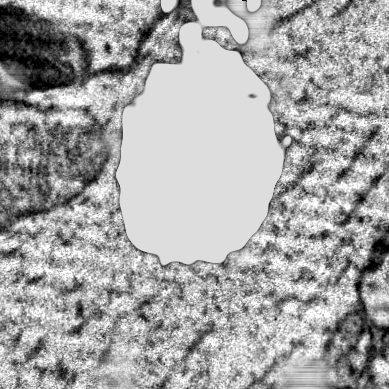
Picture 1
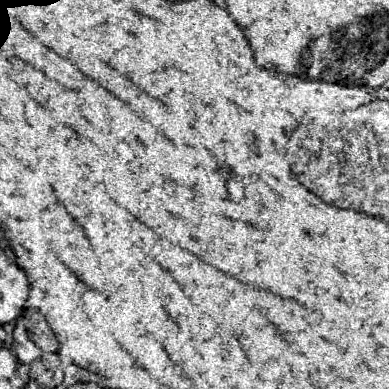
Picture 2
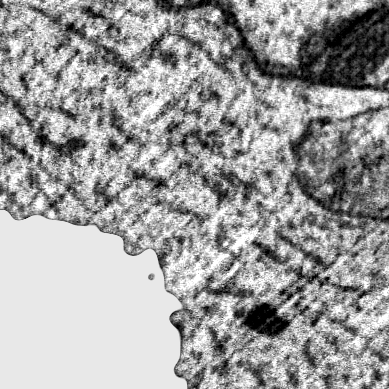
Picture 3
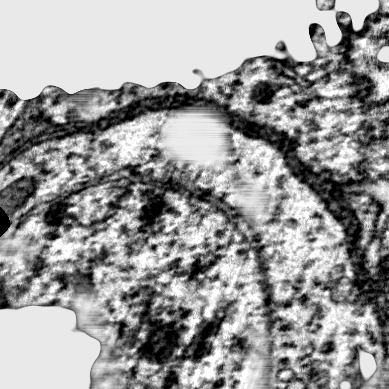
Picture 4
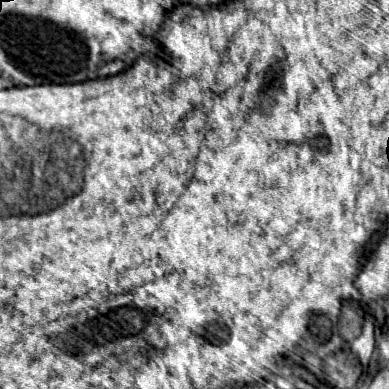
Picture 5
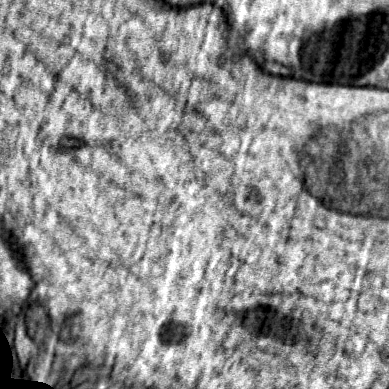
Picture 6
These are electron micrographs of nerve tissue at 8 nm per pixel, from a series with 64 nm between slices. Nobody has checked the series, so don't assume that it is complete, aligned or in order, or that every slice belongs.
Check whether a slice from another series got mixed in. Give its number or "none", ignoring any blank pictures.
4

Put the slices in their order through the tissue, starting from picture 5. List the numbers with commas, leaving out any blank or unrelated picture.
5, 6, 3, 2, 1

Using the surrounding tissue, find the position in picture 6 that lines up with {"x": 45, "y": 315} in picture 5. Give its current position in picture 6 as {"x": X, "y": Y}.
{"x": 343, "y": 315}

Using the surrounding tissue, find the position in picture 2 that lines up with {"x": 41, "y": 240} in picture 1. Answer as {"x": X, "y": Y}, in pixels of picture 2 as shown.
{"x": 347, "y": 240}

